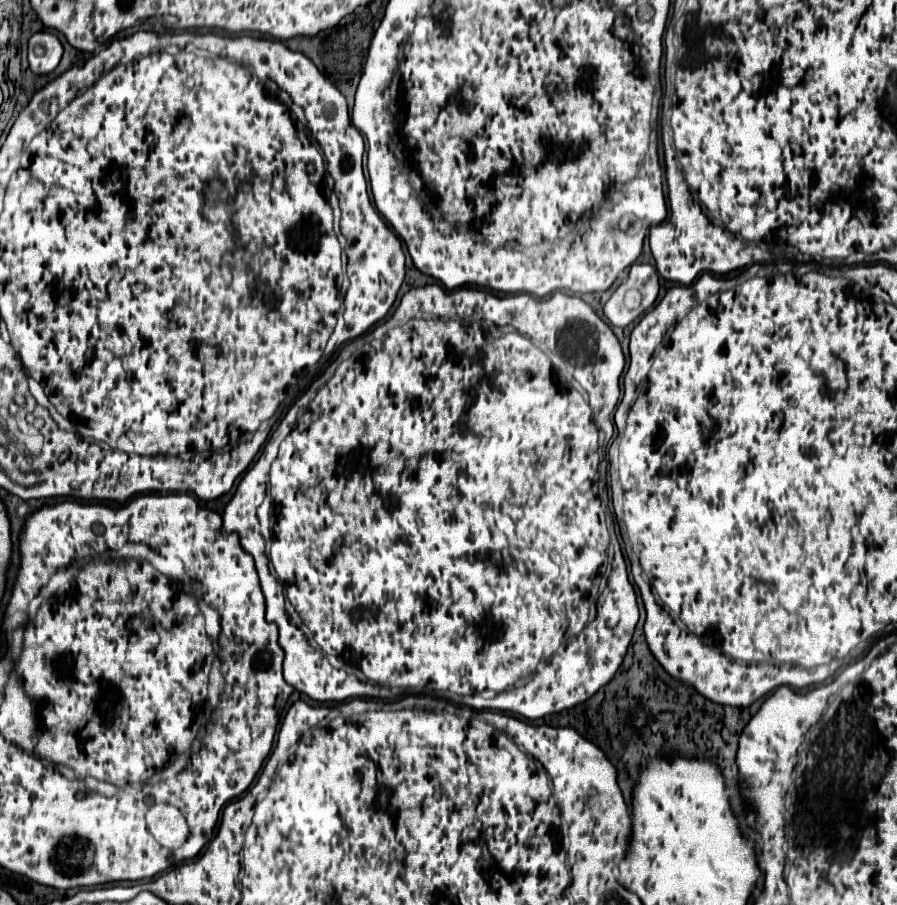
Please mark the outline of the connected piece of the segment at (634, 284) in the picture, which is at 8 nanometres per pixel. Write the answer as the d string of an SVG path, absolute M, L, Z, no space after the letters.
M633 264L629 276L619 284L605 304L605 318L613 326L627 326L647 312L660 289L659 275L651 264Z

